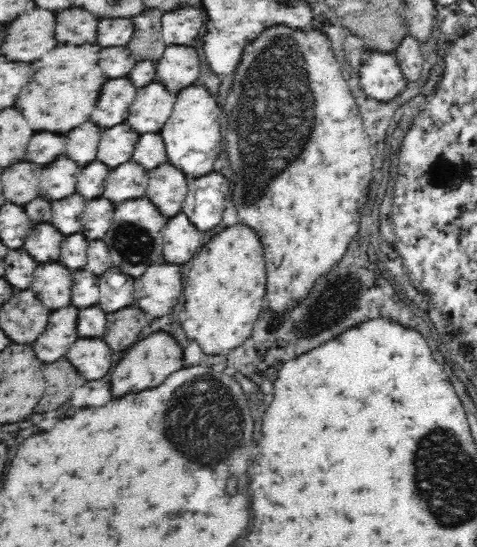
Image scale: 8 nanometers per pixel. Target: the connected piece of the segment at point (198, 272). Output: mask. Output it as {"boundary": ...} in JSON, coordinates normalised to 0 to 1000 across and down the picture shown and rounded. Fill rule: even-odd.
{"boundary":[[[476,420],[459,435],[451,435],[447,446],[438,446],[442,457],[421,457],[421,464],[409,464],[405,475],[392,483],[388,501],[388,589],[384,603],[396,622],[413,625],[430,647],[455,651],[468,644],[480,644],[497,633],[505,633],[530,607],[535,589],[547,574],[551,545],[556,545],[556,479],[551,479],[551,457],[543,435],[530,428],[530,420]]]}

